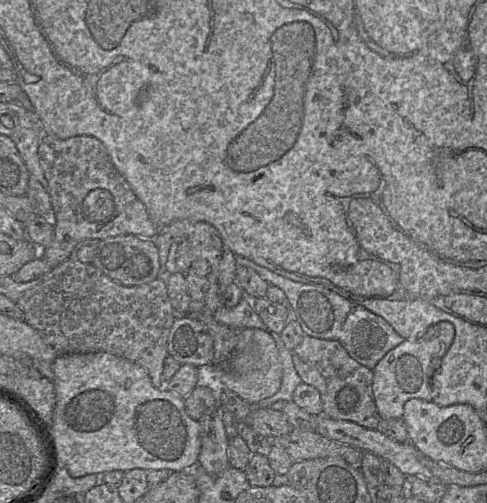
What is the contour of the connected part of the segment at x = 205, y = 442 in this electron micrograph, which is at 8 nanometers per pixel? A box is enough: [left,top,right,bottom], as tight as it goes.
[199,405,229,475]

